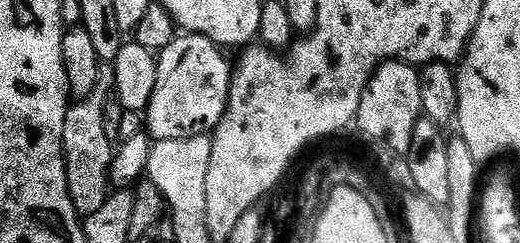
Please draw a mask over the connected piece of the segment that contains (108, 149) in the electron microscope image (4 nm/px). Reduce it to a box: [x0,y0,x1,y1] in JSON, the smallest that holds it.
[62,70,115,218]

